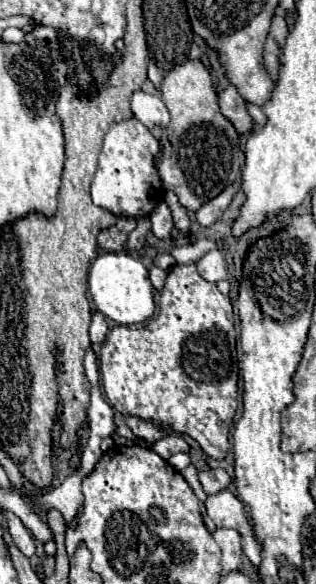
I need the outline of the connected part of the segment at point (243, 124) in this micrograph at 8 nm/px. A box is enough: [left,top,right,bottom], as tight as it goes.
[219,85,253,133]

